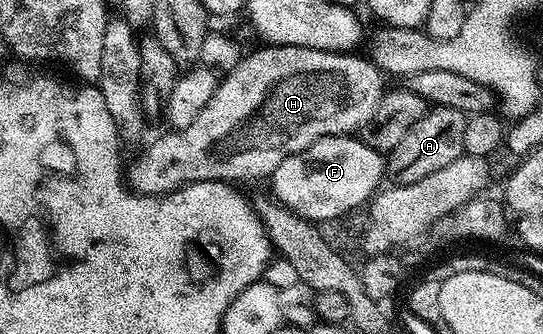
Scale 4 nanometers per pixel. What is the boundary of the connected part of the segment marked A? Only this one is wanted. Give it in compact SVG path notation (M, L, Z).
M431 107L404 138L385 157L384 172L390 176L395 185L420 182L420 178L428 178L428 174L436 174L436 170L444 170L448 162L456 162L464 154L464 126L466 115L460 110L451 108Z

